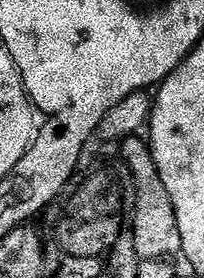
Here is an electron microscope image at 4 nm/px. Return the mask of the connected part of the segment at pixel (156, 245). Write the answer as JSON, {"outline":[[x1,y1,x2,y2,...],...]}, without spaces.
{"outline":[[141,135,128,137,126,141,120,142,119,149,120,160,125,162,133,176,137,196,133,212,133,248,137,250,138,258,148,261,173,259,173,256,181,253,179,219,175,215,171,195,167,195,167,187,163,187,163,179,157,170,148,140]]}

